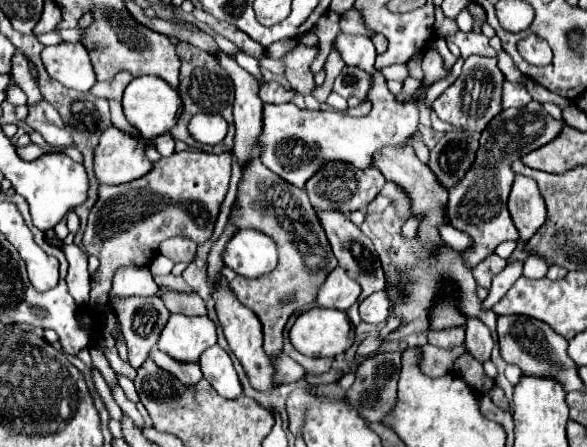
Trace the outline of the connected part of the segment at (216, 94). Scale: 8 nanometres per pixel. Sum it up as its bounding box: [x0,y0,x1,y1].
[171,42,235,154]

